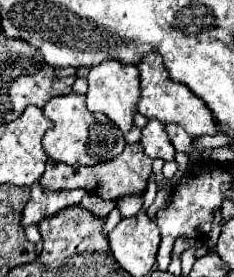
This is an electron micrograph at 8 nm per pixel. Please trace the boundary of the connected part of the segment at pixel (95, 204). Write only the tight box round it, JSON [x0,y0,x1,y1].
[82,194,116,216]

